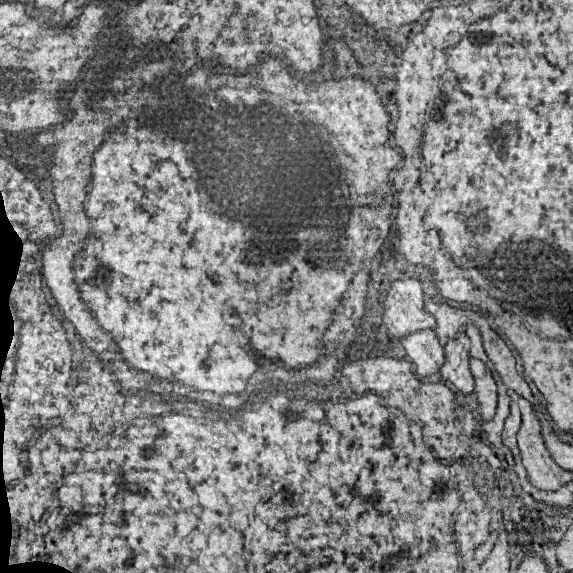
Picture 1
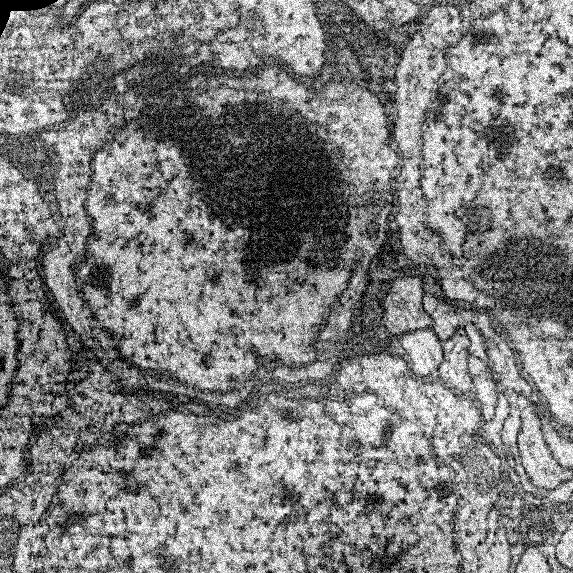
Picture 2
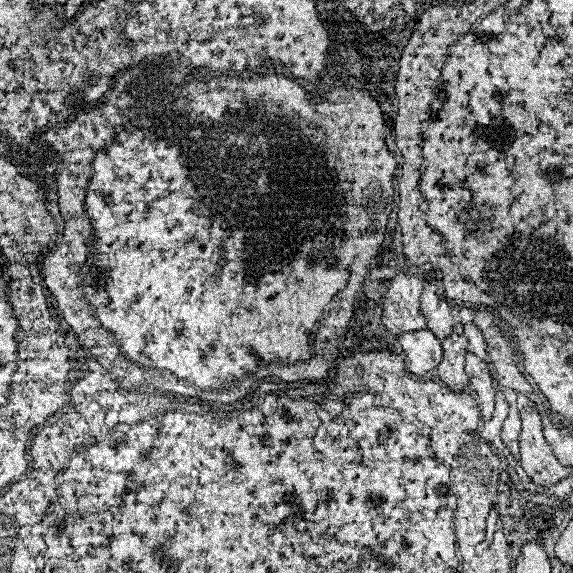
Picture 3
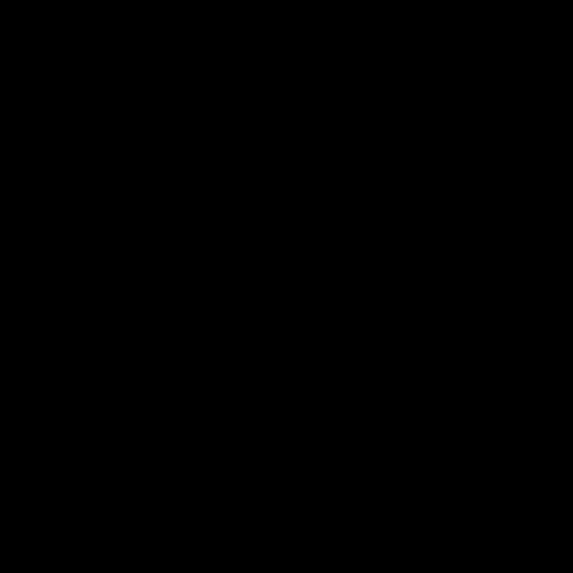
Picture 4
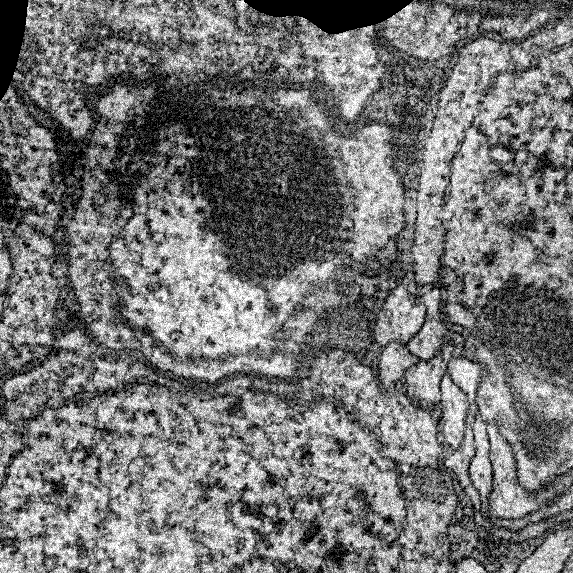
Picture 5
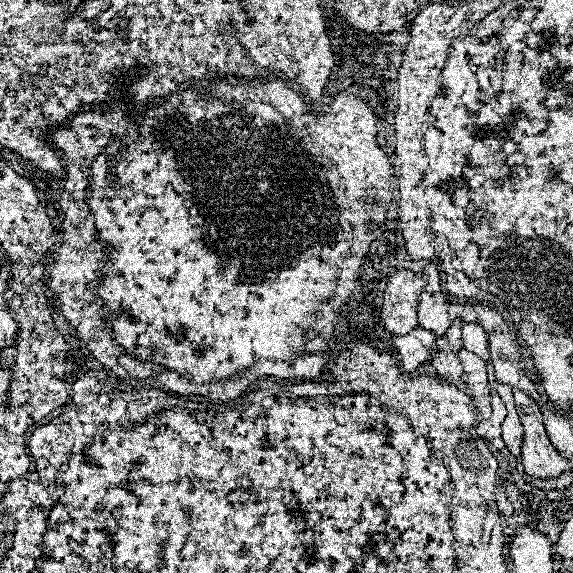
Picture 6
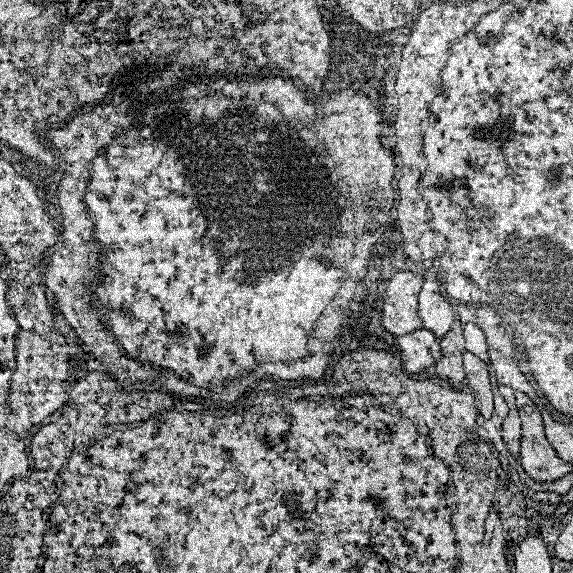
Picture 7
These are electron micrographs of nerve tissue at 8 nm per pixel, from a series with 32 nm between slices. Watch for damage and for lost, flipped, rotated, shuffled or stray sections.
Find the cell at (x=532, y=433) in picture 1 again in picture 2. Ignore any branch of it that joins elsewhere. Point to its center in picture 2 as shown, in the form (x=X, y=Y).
(x=543, y=471)

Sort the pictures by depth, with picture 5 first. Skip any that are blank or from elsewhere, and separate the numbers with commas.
5, 6, 7, 3, 2, 1

